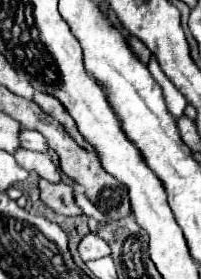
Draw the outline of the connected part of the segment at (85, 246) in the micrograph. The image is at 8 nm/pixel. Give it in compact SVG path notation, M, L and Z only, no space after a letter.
M89 233L81 243L79 243L79 255L81 255L81 259L87 263L87 261L91 261L91 259L101 259L101 257L105 257L105 255L109 255L111 253L111 249L109 249L109 245L99 237L99 235L95 235L95 233Z

